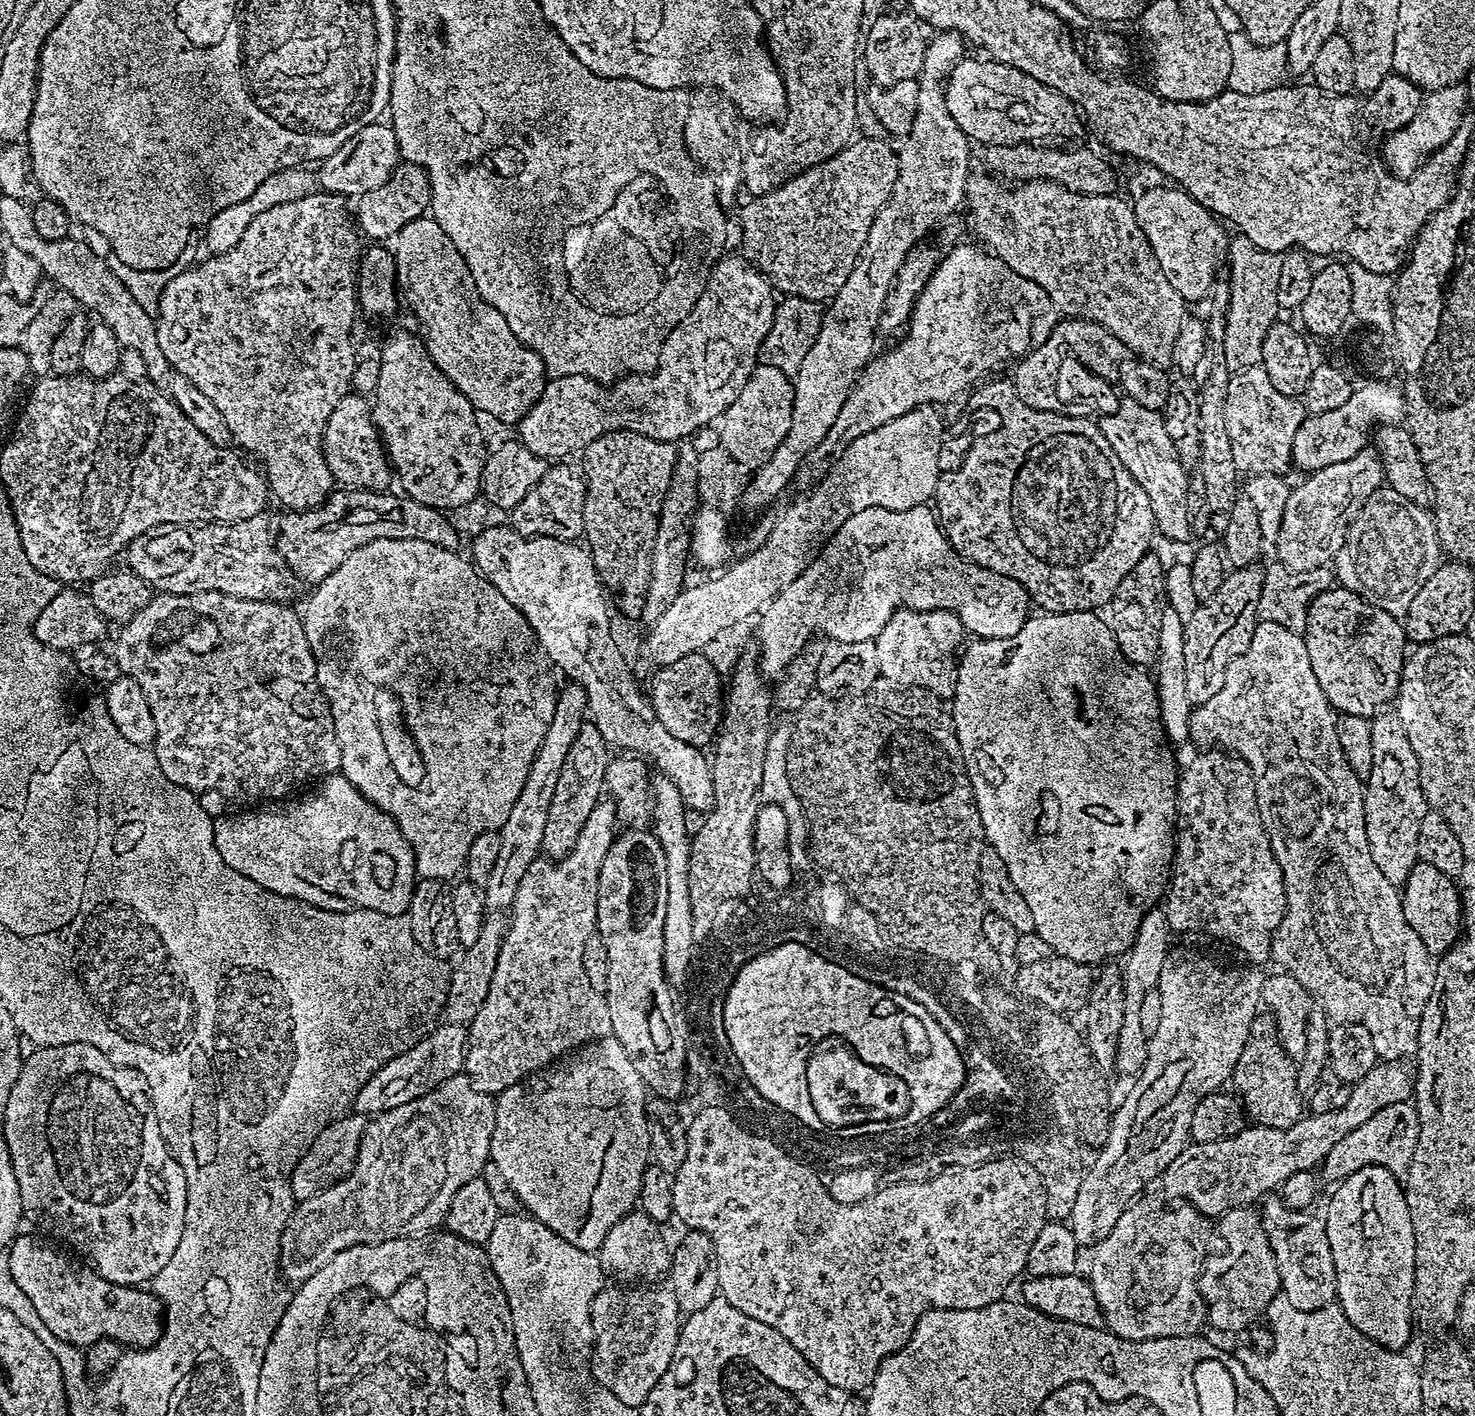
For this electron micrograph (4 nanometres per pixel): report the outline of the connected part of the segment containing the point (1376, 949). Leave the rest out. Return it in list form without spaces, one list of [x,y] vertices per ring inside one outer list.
[[[1260,620],[1254,630],[1254,638],[1250,638],[1250,646],[1244,656],[1234,658],[1226,670],[1226,682],[1214,698],[1195,705],[1188,716],[1188,736],[1197,744],[1197,749],[1208,750],[1215,746],[1229,754],[1235,754],[1250,766],[1250,774],[1254,778],[1254,790],[1258,798],[1258,814],[1262,818],[1262,826],[1270,838],[1270,846],[1274,850],[1274,858],[1282,870],[1284,893],[1286,894],[1286,910],[1276,935],[1272,938],[1271,959],[1276,960],[1277,969],[1283,970],[1307,990],[1309,996],[1323,1012],[1329,1025],[1357,1024],[1363,1035],[1372,1039],[1377,1061],[1400,1062],[1403,1056],[1411,1057],[1416,1051],[1418,1026],[1422,1018],[1422,1010],[1426,1010],[1426,1002],[1430,1002],[1430,994],[1434,986],[1433,961],[1418,934],[1410,930],[1404,913],[1404,901],[1397,885],[1386,882],[1378,866],[1374,866],[1374,858],[1370,858],[1370,842],[1366,838],[1366,818],[1364,817],[1365,785],[1357,778],[1346,762],[1346,756],[1339,745],[1335,729],[1337,713],[1332,703],[1326,698],[1322,686],[1318,686],[1318,677],[1314,675],[1314,666],[1310,666],[1310,654],[1306,654],[1306,642],[1303,635],[1294,630],[1286,630],[1286,626],[1278,626],[1278,622]]]

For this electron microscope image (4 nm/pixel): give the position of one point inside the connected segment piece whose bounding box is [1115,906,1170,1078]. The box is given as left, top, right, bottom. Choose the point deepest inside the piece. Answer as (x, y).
(1145, 960)

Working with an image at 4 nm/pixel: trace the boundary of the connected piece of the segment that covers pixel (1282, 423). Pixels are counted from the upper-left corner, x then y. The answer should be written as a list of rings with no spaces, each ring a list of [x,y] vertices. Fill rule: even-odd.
[[[1237,367],[1229,378],[1224,421],[1239,473],[1260,475],[1287,473],[1292,459],[1294,434],[1306,415],[1303,403],[1275,389],[1263,367]]]

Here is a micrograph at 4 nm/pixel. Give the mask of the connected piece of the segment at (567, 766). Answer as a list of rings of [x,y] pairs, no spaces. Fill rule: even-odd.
[[[586,720],[574,738],[569,753],[566,754],[566,760],[558,774],[557,785],[554,786],[553,801],[547,810],[541,851],[549,859],[561,860],[574,848],[586,820],[605,791],[604,780],[611,759],[610,747],[602,738],[602,734],[590,720]]]

